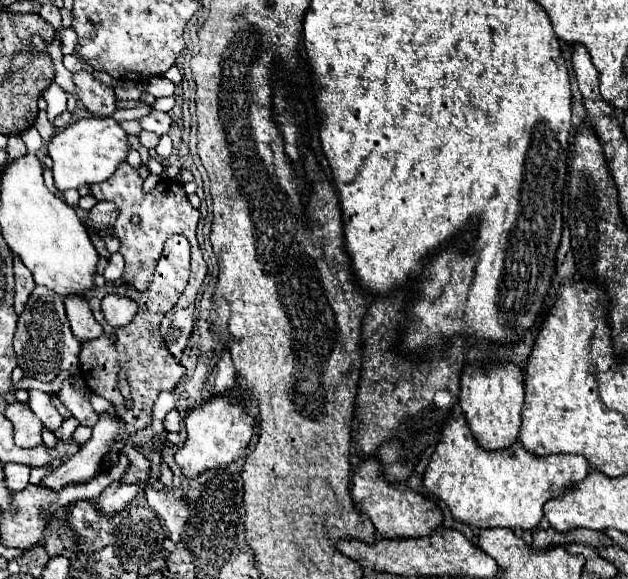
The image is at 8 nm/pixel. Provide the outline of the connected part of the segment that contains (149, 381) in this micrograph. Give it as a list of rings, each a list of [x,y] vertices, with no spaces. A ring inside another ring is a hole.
[[[174,235],[164,245],[164,251],[156,265],[156,273],[154,273],[154,279],[152,279],[148,291],[140,293],[136,289],[128,289],[126,285],[120,285],[120,287],[104,285],[104,287],[96,287],[94,295],[90,297],[90,309],[94,311],[96,321],[104,327],[104,335],[98,337],[98,341],[86,341],[86,345],[82,345],[82,351],[80,351],[82,377],[90,391],[108,399],[116,407],[116,411],[122,415],[126,431],[130,431],[130,433],[144,429],[144,425],[150,423],[156,397],[162,391],[172,391],[178,385],[178,381],[182,379],[182,375],[186,373],[186,369],[176,363],[176,359],[170,355],[170,351],[162,343],[158,327],[160,327],[160,321],[164,319],[164,315],[176,305],[178,297],[182,295],[182,291],[188,283],[188,275],[190,275],[190,243],[182,235]],[[108,293],[126,295],[136,301],[138,313],[132,319],[132,323],[128,323],[124,327],[110,327],[106,323],[100,303]],[[110,335],[116,335],[116,343],[112,343],[108,339]],[[118,371],[126,373],[132,401],[134,401],[132,409],[124,407],[124,397],[118,389]]]

